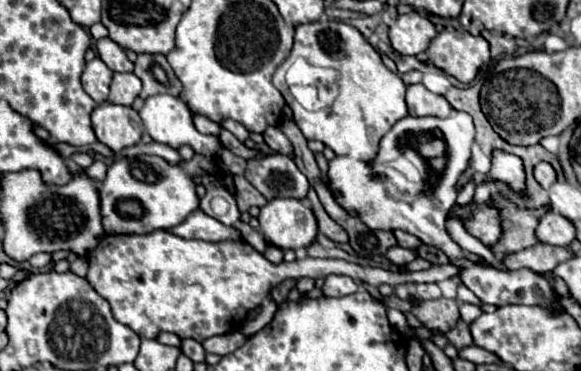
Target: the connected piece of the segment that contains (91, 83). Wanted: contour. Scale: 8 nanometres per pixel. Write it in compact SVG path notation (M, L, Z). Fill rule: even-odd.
M94 57L92 61L86 63L86 69L82 73L82 85L84 85L84 91L96 103L106 101L110 81L112 81L112 71L106 67L106 63L100 57Z

